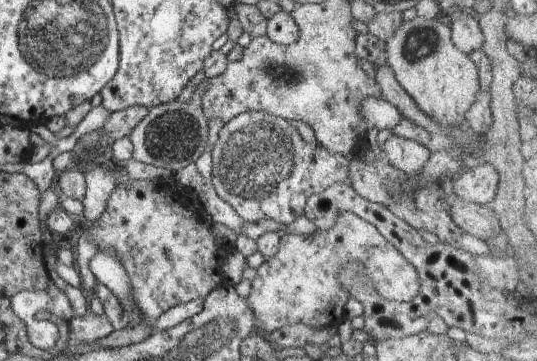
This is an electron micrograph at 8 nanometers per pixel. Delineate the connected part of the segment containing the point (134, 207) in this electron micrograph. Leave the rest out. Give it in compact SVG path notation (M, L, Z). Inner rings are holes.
M124 180L110 193L106 211L96 221L82 226L90 231L98 252L118 254L124 271L128 273L136 307L152 321L176 305L189 303L194 299L205 299L218 286L228 283L222 266L229 251L218 243L212 227L202 222L202 215L200 217L193 208L190 210L190 203L179 203L175 198L178 197L173 197L171 192L157 189L153 181Z

